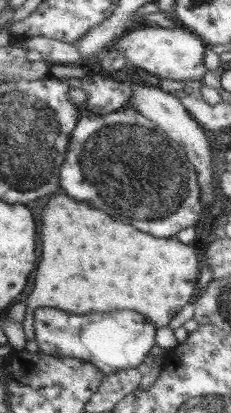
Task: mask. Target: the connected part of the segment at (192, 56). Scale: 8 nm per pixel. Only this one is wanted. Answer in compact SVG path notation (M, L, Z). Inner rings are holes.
M137 25L119 37L112 48L120 52L134 66L141 67L147 73L157 75L159 79L201 81L207 73L205 51L210 47L199 36L181 26L174 29L156 25Z

